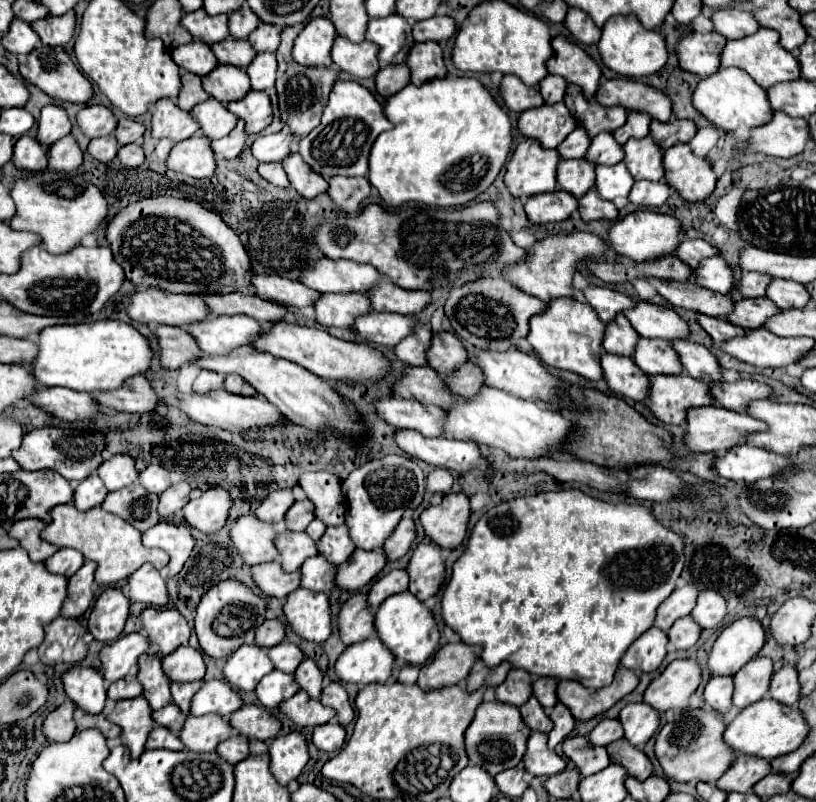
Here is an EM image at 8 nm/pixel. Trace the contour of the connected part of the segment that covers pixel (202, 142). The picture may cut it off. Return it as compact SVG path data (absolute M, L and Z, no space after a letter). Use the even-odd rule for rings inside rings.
M192 135L190 139L176 143L168 155L168 169L194 179L212 177L216 161L212 155L210 139L204 139L202 135Z

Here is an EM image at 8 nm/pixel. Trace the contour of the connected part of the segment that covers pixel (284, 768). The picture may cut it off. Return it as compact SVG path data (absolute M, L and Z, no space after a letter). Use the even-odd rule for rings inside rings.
M298 731L274 737L268 747L268 753L270 769L280 785L288 785L292 779L296 779L310 759L306 739Z

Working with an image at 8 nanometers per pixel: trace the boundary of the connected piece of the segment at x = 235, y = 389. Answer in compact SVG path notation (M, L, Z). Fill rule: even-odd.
M228 375L226 377L226 391L230 393L236 393L236 395L258 395L258 391L248 383L244 381L240 375Z

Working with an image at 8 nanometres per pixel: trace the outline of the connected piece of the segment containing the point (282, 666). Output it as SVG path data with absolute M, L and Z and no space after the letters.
M282 641L274 647L270 647L268 657L272 659L274 669L284 671L284 673L294 673L296 667L300 665L300 661L304 659L302 651L294 643L288 643L288 641Z

